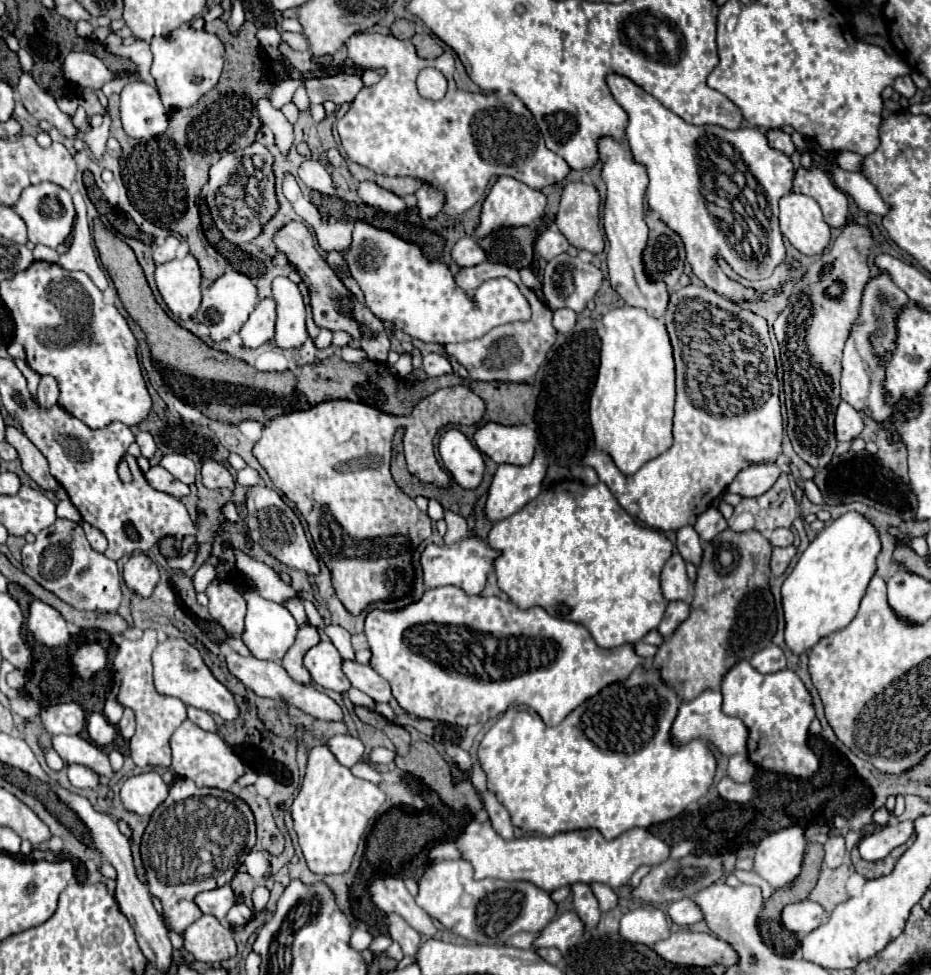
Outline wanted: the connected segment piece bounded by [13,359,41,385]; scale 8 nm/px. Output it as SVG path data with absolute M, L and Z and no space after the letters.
M13 359L15 361L15 365L21 369L21 373L25 375L25 379L27 379L27 383L29 385L37 385L39 383L39 373L37 371L33 371L29 365L27 365L27 361L23 361L23 359Z

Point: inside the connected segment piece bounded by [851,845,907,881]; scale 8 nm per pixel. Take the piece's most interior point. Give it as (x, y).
(870, 870)

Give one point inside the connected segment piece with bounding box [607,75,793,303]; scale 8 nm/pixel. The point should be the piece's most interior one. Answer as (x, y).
(683, 162)

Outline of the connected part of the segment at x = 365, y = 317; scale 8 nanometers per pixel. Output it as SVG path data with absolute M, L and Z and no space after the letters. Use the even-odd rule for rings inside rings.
M291 221L289 225L285 225L277 235L275 235L275 245L287 255L287 259L291 261L291 265L299 271L299 275L303 277L303 283L309 287L309 295L311 295L311 309L313 309L313 319L319 327L331 329L331 331L347 331L353 339L359 339L367 357L371 361L387 361L387 353L389 353L389 335L383 327L383 321L377 319L361 301L357 301L347 289L345 285L339 281L339 277L333 273L333 269L325 263L325 259L319 255L315 239L311 235L311 231L307 229L307 225L303 223L295 223Z

